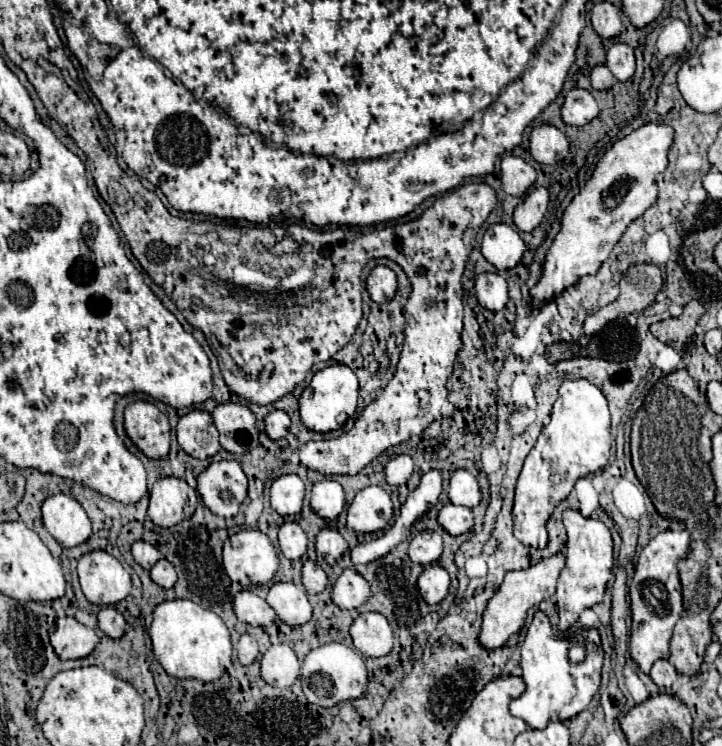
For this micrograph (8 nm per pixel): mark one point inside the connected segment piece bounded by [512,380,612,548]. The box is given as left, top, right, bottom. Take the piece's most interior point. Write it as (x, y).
(577, 441)

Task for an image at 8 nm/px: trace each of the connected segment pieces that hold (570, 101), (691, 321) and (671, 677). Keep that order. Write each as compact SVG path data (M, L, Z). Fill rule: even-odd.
M572 88L562 104L562 120L570 126L584 126L598 116L598 104L584 88Z
M692 300L684 306L684 312L678 318L668 318L650 326L650 332L664 344L685 344L694 336L694 328L704 308L698 300Z
M658 660L658 662L654 662L654 666L650 670L650 678L652 678L652 682L656 686L670 688L676 682L678 672L676 672L676 668L668 660Z

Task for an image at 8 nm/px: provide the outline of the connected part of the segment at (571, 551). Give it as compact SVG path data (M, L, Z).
M564 510L562 512L564 528L568 532L568 542L566 542L566 566L564 572L560 572L558 586L556 586L556 606L560 614L560 632L568 630L580 616L582 610L592 608L598 604L604 596L606 584L612 576L612 566L614 566L614 556L612 556L612 536L610 530L594 518L584 518L578 510Z

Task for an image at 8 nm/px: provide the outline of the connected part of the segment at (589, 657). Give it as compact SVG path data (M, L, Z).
M536 610L532 624L528 626L526 638L522 642L522 678L526 682L526 690L520 698L512 700L510 712L522 718L530 728L546 728L552 720L568 720L582 712L600 686L600 670L602 670L602 652L592 648L586 652L586 660L580 664L572 664L568 660L570 642L558 638L544 612Z

